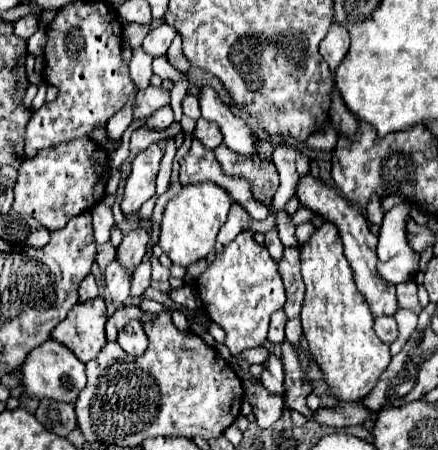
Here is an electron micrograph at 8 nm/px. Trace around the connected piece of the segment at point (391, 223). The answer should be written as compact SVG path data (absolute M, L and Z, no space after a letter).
M408 202L394 206L390 212L386 212L378 234L378 272L390 284L412 280L418 272L420 254L416 254L408 242L408 218Z

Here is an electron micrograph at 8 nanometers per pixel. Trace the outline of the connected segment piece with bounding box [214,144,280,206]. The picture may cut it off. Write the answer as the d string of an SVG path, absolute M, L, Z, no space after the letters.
M220 144L216 150L216 160L222 166L222 172L232 178L248 180L252 188L252 198L264 206L272 204L272 198L278 188L278 172L276 166L268 160L260 160L256 156L242 156L232 152L228 146Z

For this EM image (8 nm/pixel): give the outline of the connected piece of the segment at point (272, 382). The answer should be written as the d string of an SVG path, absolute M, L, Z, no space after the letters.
M270 356L266 362L264 362L264 372L260 376L262 380L262 386L272 392L272 394L278 394L278 396L284 396L286 388L284 388L284 366L282 366L282 360L278 356Z

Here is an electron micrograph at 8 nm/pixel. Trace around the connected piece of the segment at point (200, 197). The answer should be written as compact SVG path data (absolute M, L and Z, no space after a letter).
M212 182L184 186L182 192L176 198L172 198L164 210L158 246L178 266L186 268L190 264L200 262L202 258L208 256L210 250L214 250L218 230L224 226L230 206L232 206L230 194Z

